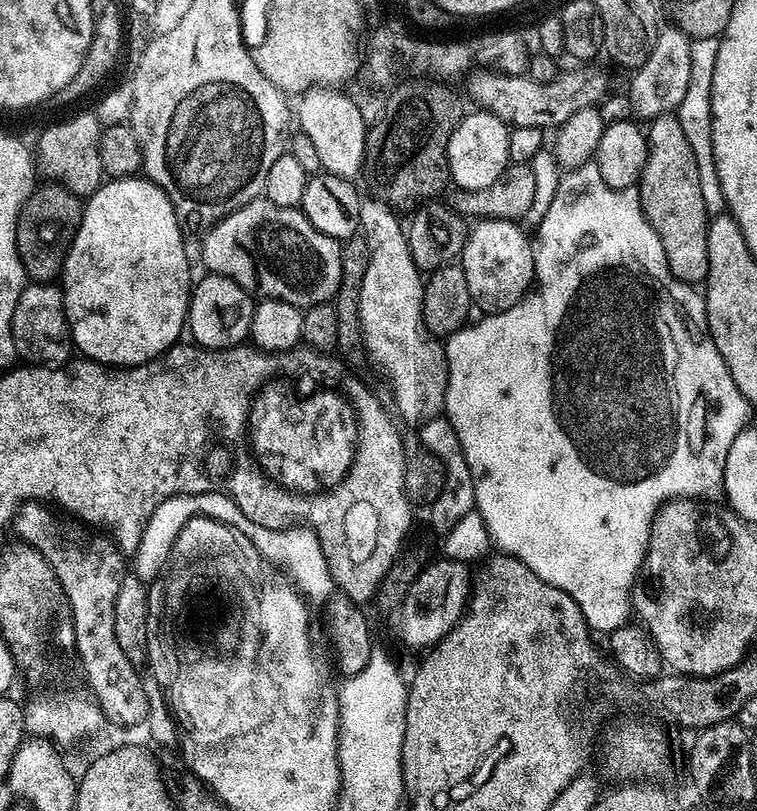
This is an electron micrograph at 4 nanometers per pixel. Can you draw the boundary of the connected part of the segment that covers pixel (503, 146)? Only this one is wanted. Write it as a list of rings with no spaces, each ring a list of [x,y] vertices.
[[[472,110],[460,119],[448,143],[448,175],[457,189],[478,191],[493,185],[507,170],[510,128],[492,112]]]

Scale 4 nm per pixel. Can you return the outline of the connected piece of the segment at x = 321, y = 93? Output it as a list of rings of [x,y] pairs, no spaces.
[[[317,86],[314,88],[309,88],[307,92],[301,92],[299,93],[298,99],[300,100],[297,102],[297,104],[294,104],[294,120],[296,123],[296,120],[298,123],[300,123],[300,128],[299,131],[304,135],[306,138],[310,138],[310,142],[312,145],[314,145],[314,150],[318,154],[318,158],[320,159],[320,166],[321,169],[327,175],[330,176],[337,176],[338,178],[342,178],[343,180],[352,182],[355,181],[355,176],[357,175],[358,177],[363,173],[364,170],[364,146],[368,142],[368,129],[369,125],[367,123],[364,124],[364,116],[362,113],[360,113],[360,108],[361,106],[355,99],[352,99],[351,96],[348,95],[348,93],[344,90],[337,90],[335,87],[332,86]]]

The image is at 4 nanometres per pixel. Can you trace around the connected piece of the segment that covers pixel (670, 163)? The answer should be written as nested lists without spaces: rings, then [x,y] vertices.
[[[671,112],[654,117],[647,125],[646,135],[648,157],[638,181],[640,205],[650,226],[660,235],[672,277],[683,284],[703,285],[710,266],[710,254],[706,250],[710,215],[704,204],[694,151],[690,150],[680,121]]]

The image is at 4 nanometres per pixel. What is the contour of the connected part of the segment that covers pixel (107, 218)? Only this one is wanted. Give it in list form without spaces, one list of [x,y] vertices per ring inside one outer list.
[[[139,175],[112,178],[101,184],[100,189],[92,196],[87,197],[80,214],[80,225],[76,231],[76,237],[72,239],[72,245],[68,248],[68,256],[64,260],[62,273],[62,291],[64,293],[64,313],[68,319],[68,329],[72,331],[72,343],[80,348],[85,357],[90,360],[99,360],[101,364],[113,366],[131,366],[133,364],[147,364],[156,356],[163,356],[166,349],[181,339],[188,319],[188,298],[190,289],[194,283],[194,275],[188,269],[188,252],[184,249],[184,236],[180,219],[176,217],[174,206],[168,195],[158,185]]]

